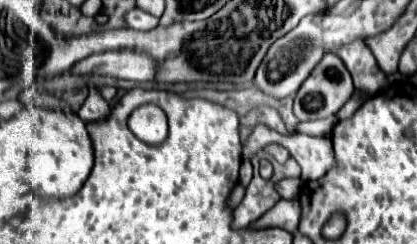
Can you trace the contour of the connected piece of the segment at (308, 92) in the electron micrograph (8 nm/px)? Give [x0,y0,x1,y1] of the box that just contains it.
[295,54,353,120]

